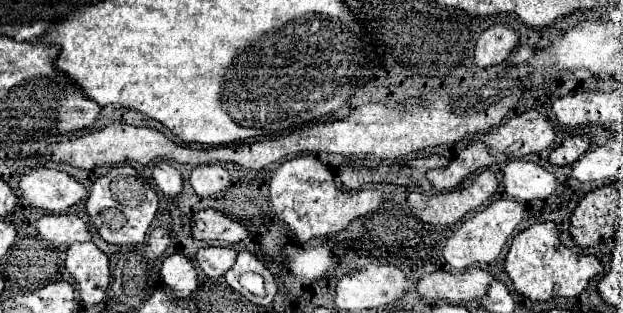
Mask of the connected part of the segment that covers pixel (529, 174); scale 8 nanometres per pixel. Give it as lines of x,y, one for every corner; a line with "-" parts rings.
512,161
502,173
504,193
520,201
546,199
556,189
556,177
530,161

